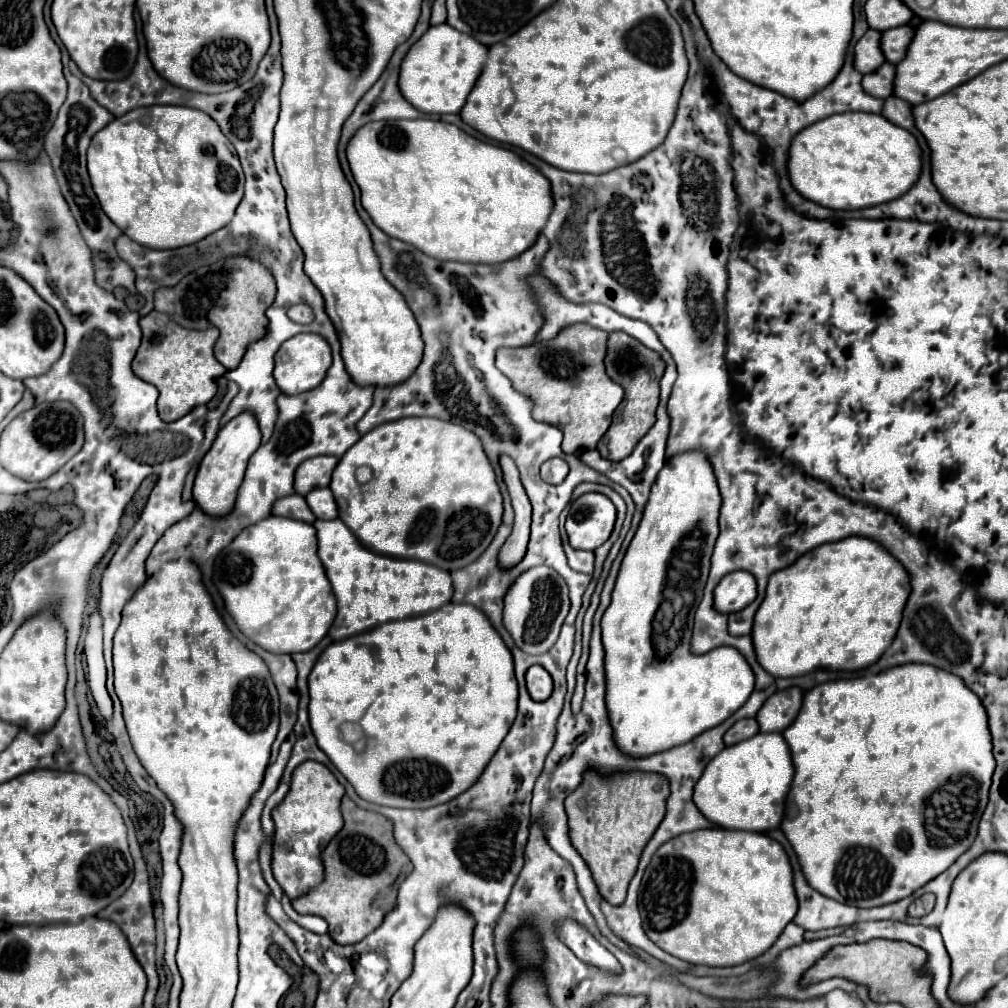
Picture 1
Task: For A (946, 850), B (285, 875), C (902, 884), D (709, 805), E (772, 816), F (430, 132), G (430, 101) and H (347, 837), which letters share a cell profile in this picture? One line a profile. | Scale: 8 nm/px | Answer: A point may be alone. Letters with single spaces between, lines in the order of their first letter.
A C
B
D E
F
G
H

